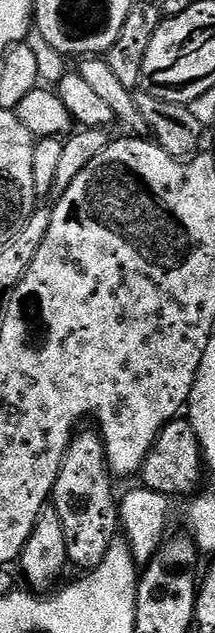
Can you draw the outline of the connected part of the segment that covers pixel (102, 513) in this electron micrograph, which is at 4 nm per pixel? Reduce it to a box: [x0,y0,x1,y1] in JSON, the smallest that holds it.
[50,428,120,571]

